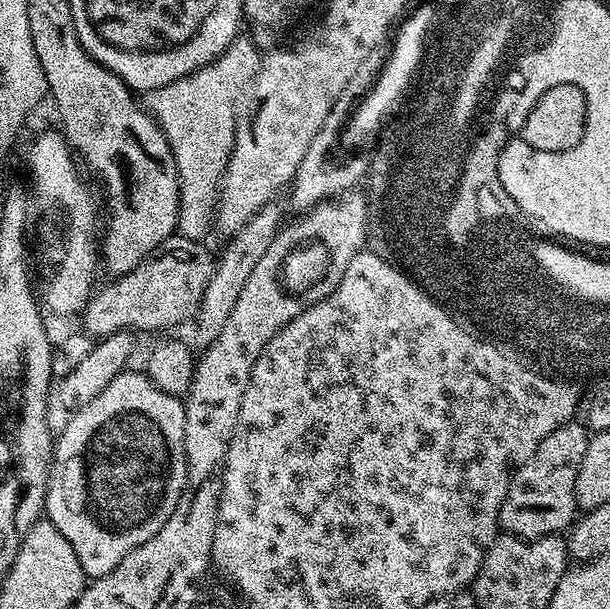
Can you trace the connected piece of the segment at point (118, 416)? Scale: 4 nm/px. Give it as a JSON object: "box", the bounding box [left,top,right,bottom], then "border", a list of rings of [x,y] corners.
{"box":[44,370,187,580],"border":[[[140,370],[122,371],[99,397],[76,408],[53,444],[53,468],[45,490],[44,514],[71,541],[83,573],[95,580],[111,573],[131,549],[151,541],[175,513],[187,481],[187,457],[183,449],[185,404],[178,396],[163,393]]]}

